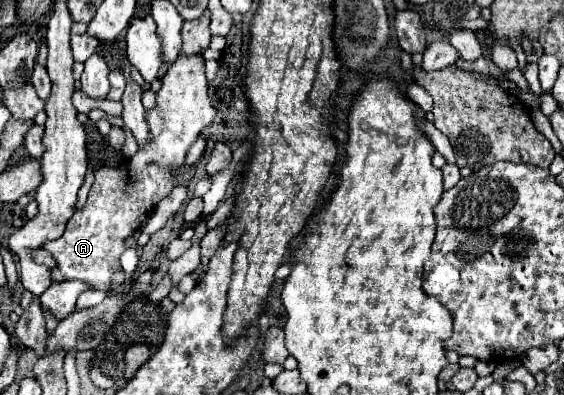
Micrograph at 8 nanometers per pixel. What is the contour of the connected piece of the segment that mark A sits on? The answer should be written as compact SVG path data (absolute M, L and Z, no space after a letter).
M180 55L174 61L174 65L166 71L166 75L162 77L162 87L156 93L156 105L146 111L152 139L146 145L142 145L130 161L120 163L116 167L96 169L94 185L88 193L86 205L82 209L76 209L76 215L72 215L72 219L68 219L68 227L60 239L54 239L52 243L44 245L44 249L50 251L50 255L56 259L56 265L58 265L60 273L66 277L66 281L78 279L82 283L88 283L90 289L94 289L94 291L110 289L112 277L116 273L124 273L124 269L120 265L120 257L126 249L130 249L126 239L144 225L144 221L148 219L148 213L152 213L152 209L166 195L170 195L170 191L176 187L176 171L180 167L184 167L190 145L198 139L202 129L212 125L214 117L216 117L216 109L214 109L212 101L208 99L208 81L204 77L202 57L200 55L194 55L194 57Z

